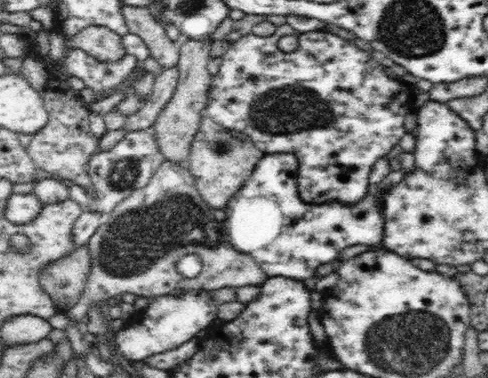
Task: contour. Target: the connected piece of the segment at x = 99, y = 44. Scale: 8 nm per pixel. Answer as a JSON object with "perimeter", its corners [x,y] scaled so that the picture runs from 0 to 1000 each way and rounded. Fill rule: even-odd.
{"perimeter":[[[180,69],[150,101],[133,101],[135,132],[160,127],[207,164],[256,153],[250,95],[211,69]]]}

